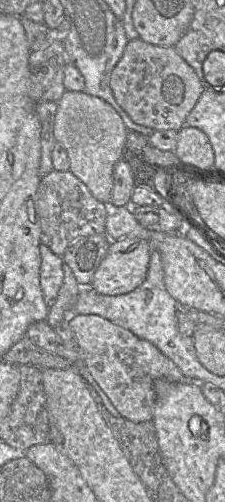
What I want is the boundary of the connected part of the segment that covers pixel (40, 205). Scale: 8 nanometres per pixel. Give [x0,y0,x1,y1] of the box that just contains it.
[35,170,108,256]

